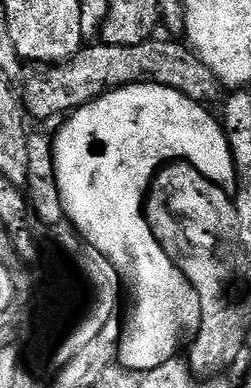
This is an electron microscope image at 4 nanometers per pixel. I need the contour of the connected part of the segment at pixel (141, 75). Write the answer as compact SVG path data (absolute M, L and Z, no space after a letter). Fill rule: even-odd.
M160 38L139 42L139 46L90 43L64 64L37 66L32 69L34 72L25 80L25 89L20 89L19 92L24 111L37 120L49 120L52 116L64 117L84 104L106 96L108 92L132 84L167 86L197 104L216 105L223 96L223 85L219 78L215 78L215 74L193 53L192 48L181 44Z

